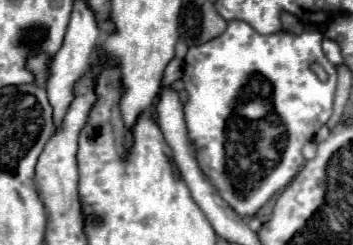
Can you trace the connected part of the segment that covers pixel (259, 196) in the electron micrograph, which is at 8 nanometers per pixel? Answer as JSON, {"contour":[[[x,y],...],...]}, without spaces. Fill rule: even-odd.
{"contour":[[[231,20],[221,36],[191,46],[185,56],[183,84],[189,92],[189,100],[183,110],[189,140],[205,176],[239,216],[255,216],[277,190],[283,190],[293,180],[305,164],[301,148],[305,142],[313,140],[317,130],[325,126],[333,114],[337,70],[327,60],[321,42],[323,34],[319,30],[303,30],[301,34],[275,32],[263,36],[247,22]],[[311,64],[321,64],[327,70],[329,80],[321,82],[311,70]]]}

